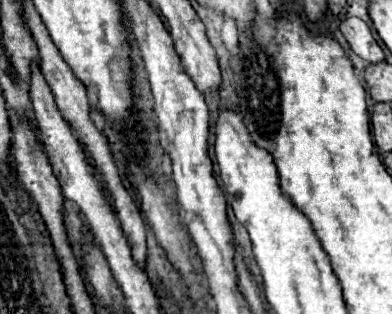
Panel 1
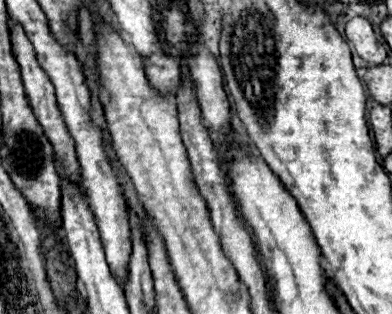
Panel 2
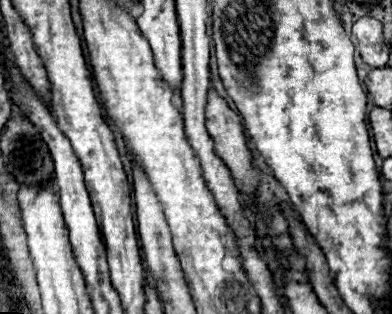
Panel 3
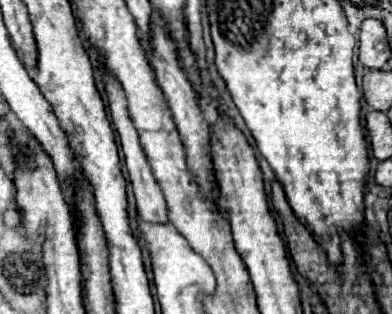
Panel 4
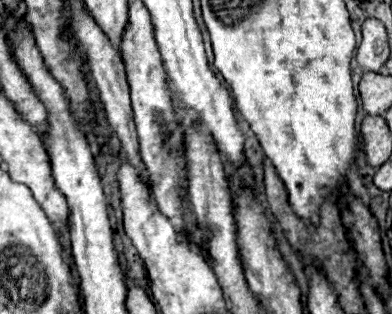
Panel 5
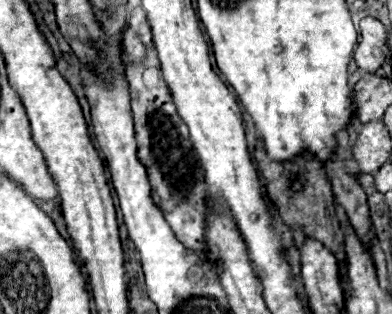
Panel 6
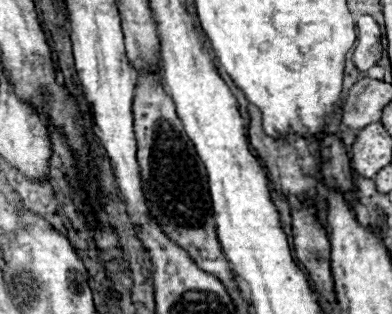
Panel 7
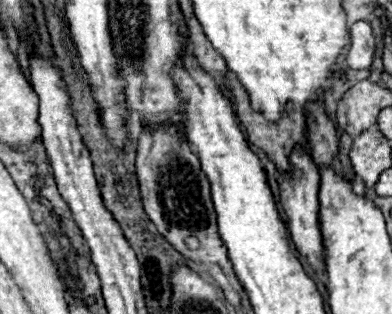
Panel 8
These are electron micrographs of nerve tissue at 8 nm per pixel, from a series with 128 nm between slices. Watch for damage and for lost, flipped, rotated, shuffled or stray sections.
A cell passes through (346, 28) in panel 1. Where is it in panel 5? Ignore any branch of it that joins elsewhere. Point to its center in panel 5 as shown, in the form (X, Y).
(373, 54)

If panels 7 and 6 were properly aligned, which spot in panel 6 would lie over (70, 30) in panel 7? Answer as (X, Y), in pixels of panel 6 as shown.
(70, 30)

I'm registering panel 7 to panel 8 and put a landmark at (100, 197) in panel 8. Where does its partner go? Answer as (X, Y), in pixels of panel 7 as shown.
(100, 197)

